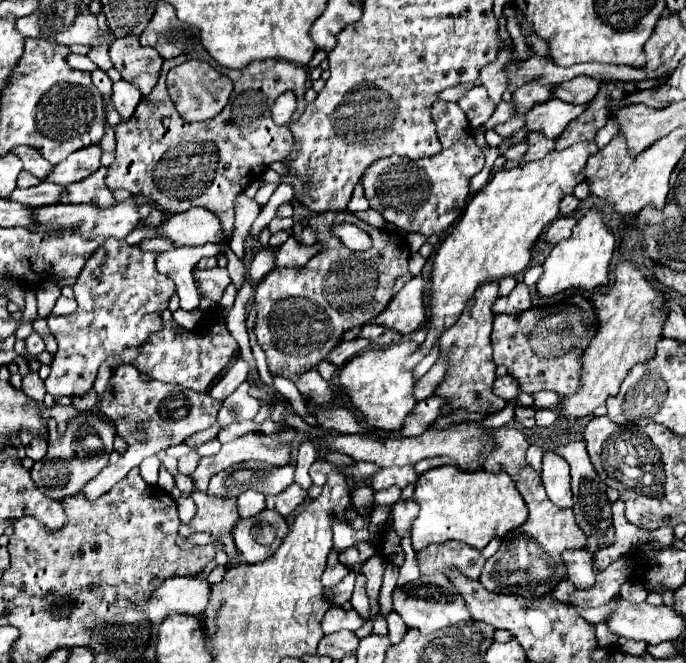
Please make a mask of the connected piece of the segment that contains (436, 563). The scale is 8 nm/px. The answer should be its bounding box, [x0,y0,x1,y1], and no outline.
[417,540,485,580]

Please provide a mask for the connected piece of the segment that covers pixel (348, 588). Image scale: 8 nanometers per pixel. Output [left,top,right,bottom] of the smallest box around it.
[325,572,355,606]

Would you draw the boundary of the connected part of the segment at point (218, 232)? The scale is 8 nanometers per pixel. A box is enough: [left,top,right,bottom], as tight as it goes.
[161,208,225,246]

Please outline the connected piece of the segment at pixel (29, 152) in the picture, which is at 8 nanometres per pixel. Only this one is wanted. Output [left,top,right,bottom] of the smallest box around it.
[15,146,53,180]

